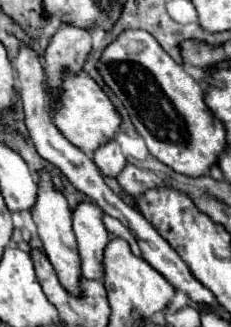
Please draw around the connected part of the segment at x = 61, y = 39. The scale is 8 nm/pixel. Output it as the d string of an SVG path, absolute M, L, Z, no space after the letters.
M60 25L60 29L52 35L46 47L46 79L48 89L52 93L52 85L56 85L56 77L60 77L60 69L72 69L76 73L82 71L86 57L92 49L90 45L92 33L74 25Z

